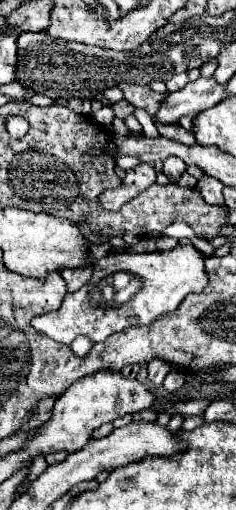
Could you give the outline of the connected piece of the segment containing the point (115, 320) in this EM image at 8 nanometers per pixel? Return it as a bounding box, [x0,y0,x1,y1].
[31,245,209,345]

